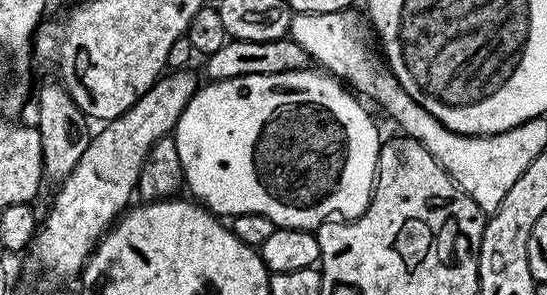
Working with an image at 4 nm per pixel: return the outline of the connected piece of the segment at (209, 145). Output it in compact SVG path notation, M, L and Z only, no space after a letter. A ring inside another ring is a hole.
M312 67L301 71L289 71L281 75L245 75L237 79L212 81L195 92L193 99L181 111L179 122L175 125L173 136L177 155L181 155L183 180L186 188L191 188L190 196L204 204L212 213L230 219L242 213L265 215L281 229L318 230L320 225L332 219L342 219L348 223L367 210L375 188L375 175L379 171L379 147L381 136L373 118L367 114L368 106L348 86L326 71Z

